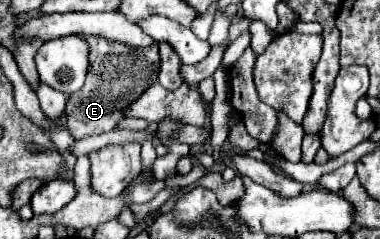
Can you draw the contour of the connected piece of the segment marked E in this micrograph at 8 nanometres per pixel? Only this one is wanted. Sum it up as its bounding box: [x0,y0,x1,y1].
[66,36,160,140]

